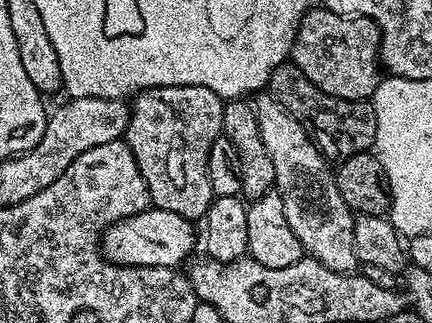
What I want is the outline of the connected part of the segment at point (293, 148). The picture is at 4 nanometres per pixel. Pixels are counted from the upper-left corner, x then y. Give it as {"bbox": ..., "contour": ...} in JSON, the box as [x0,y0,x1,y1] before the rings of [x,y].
{"bbox":[254,96,358,272],"contour":[[[262,96],[254,105],[259,133],[266,143],[266,151],[272,156],[276,176],[274,192],[282,199],[282,207],[286,207],[286,223],[290,223],[290,231],[298,235],[298,243],[302,243],[305,254],[330,267],[330,271],[353,272],[358,265],[354,251],[356,217],[342,199],[342,191],[338,191],[336,175],[328,158],[313,143],[302,123],[298,123],[271,96]]]}

